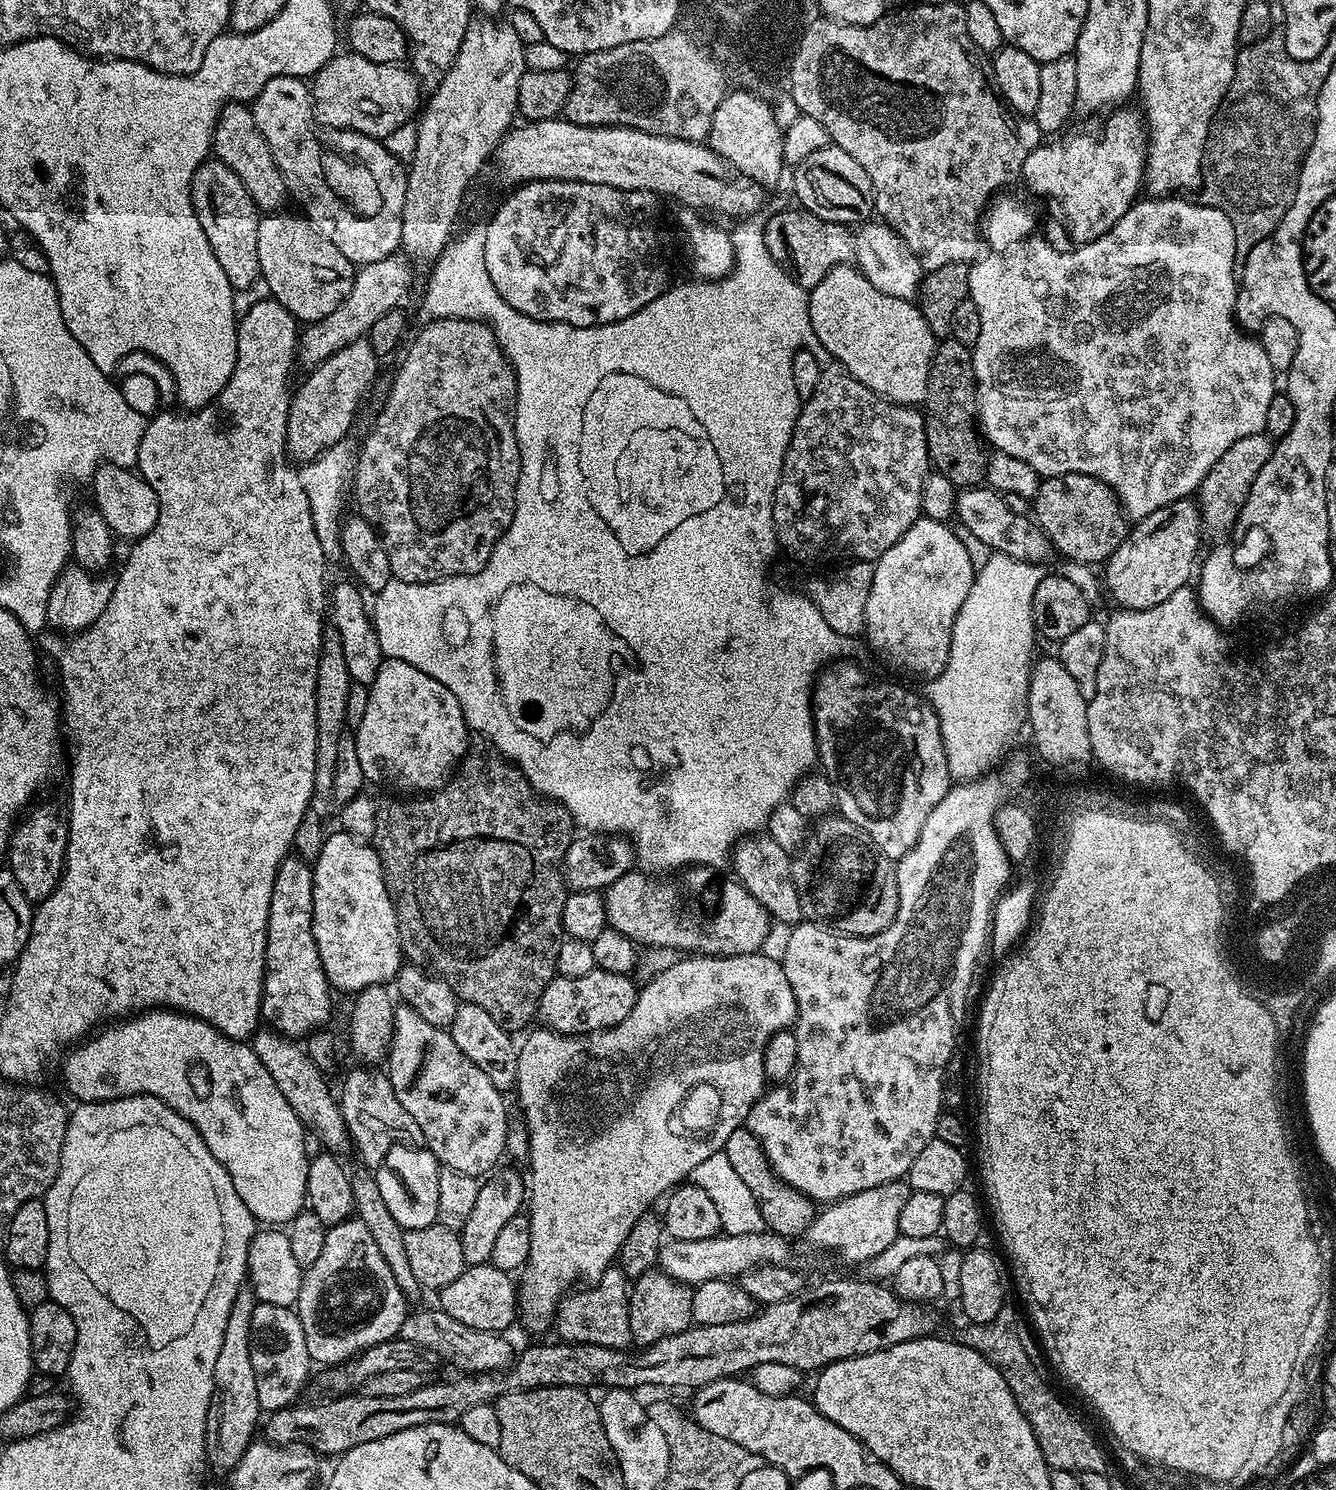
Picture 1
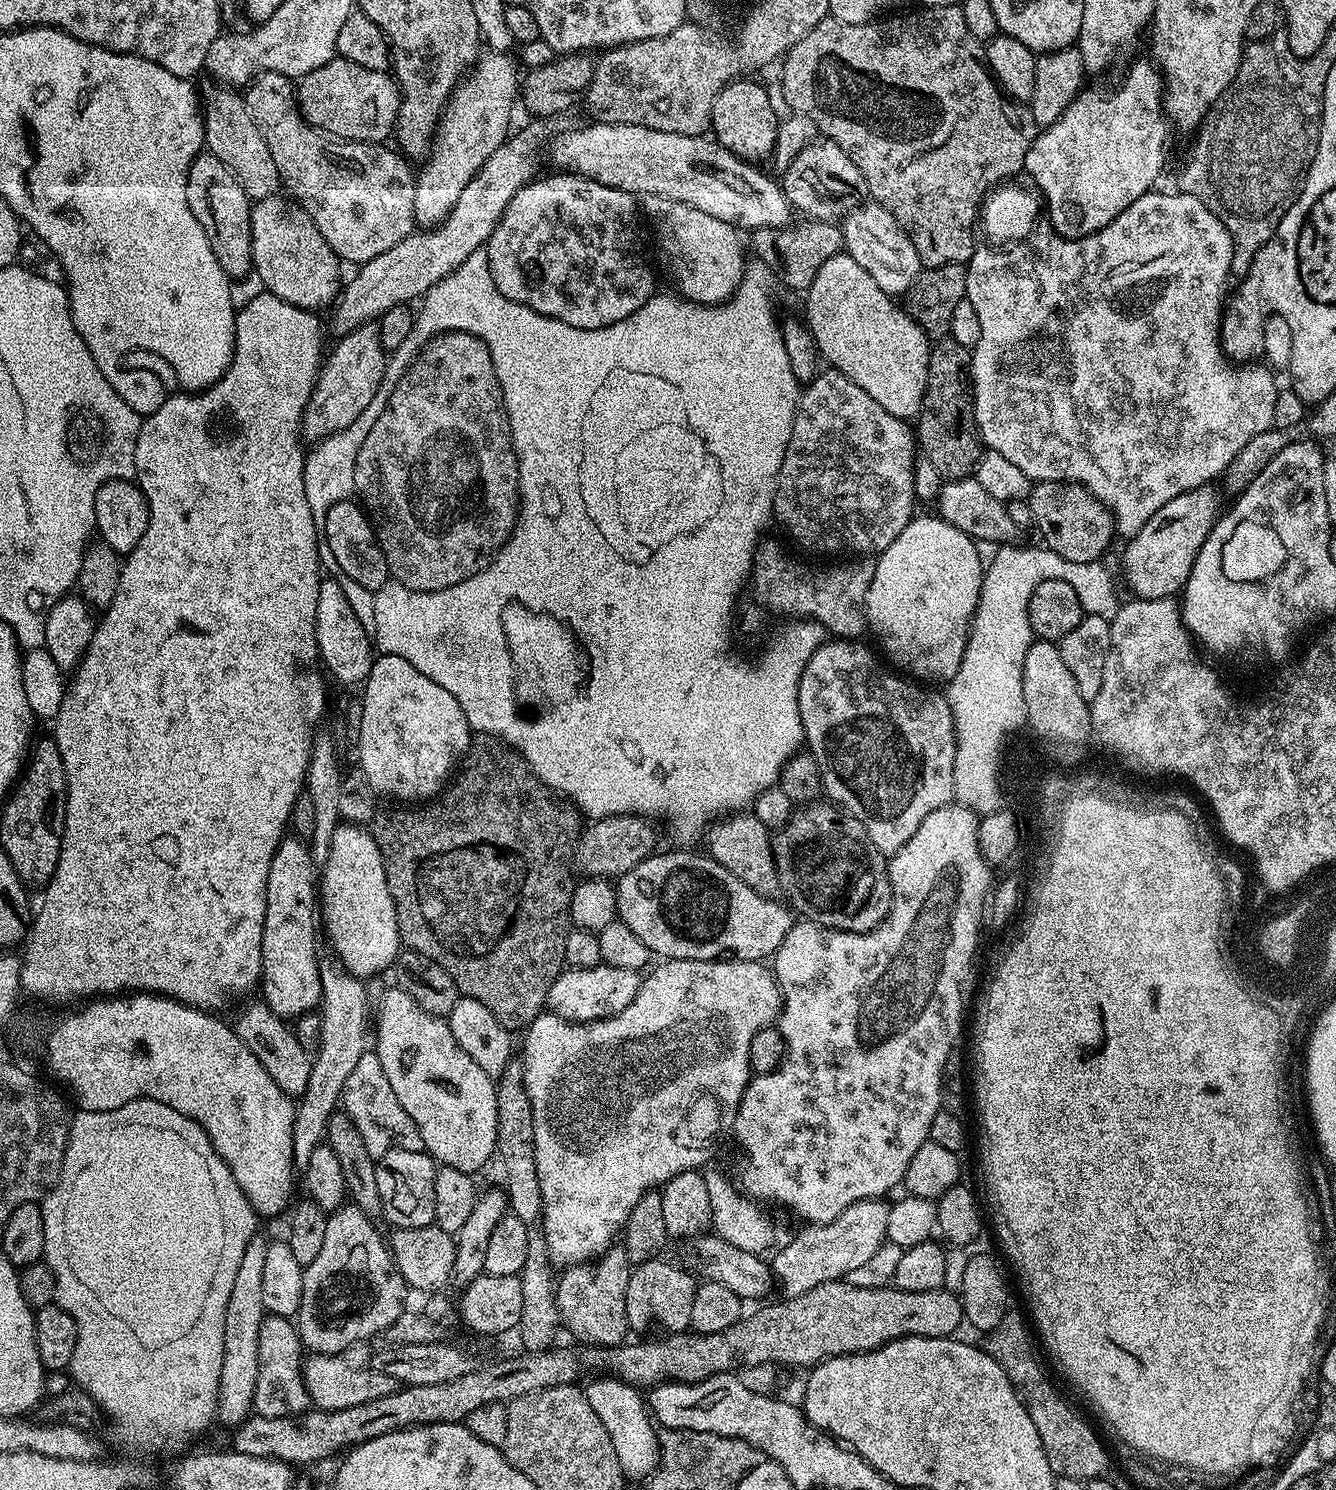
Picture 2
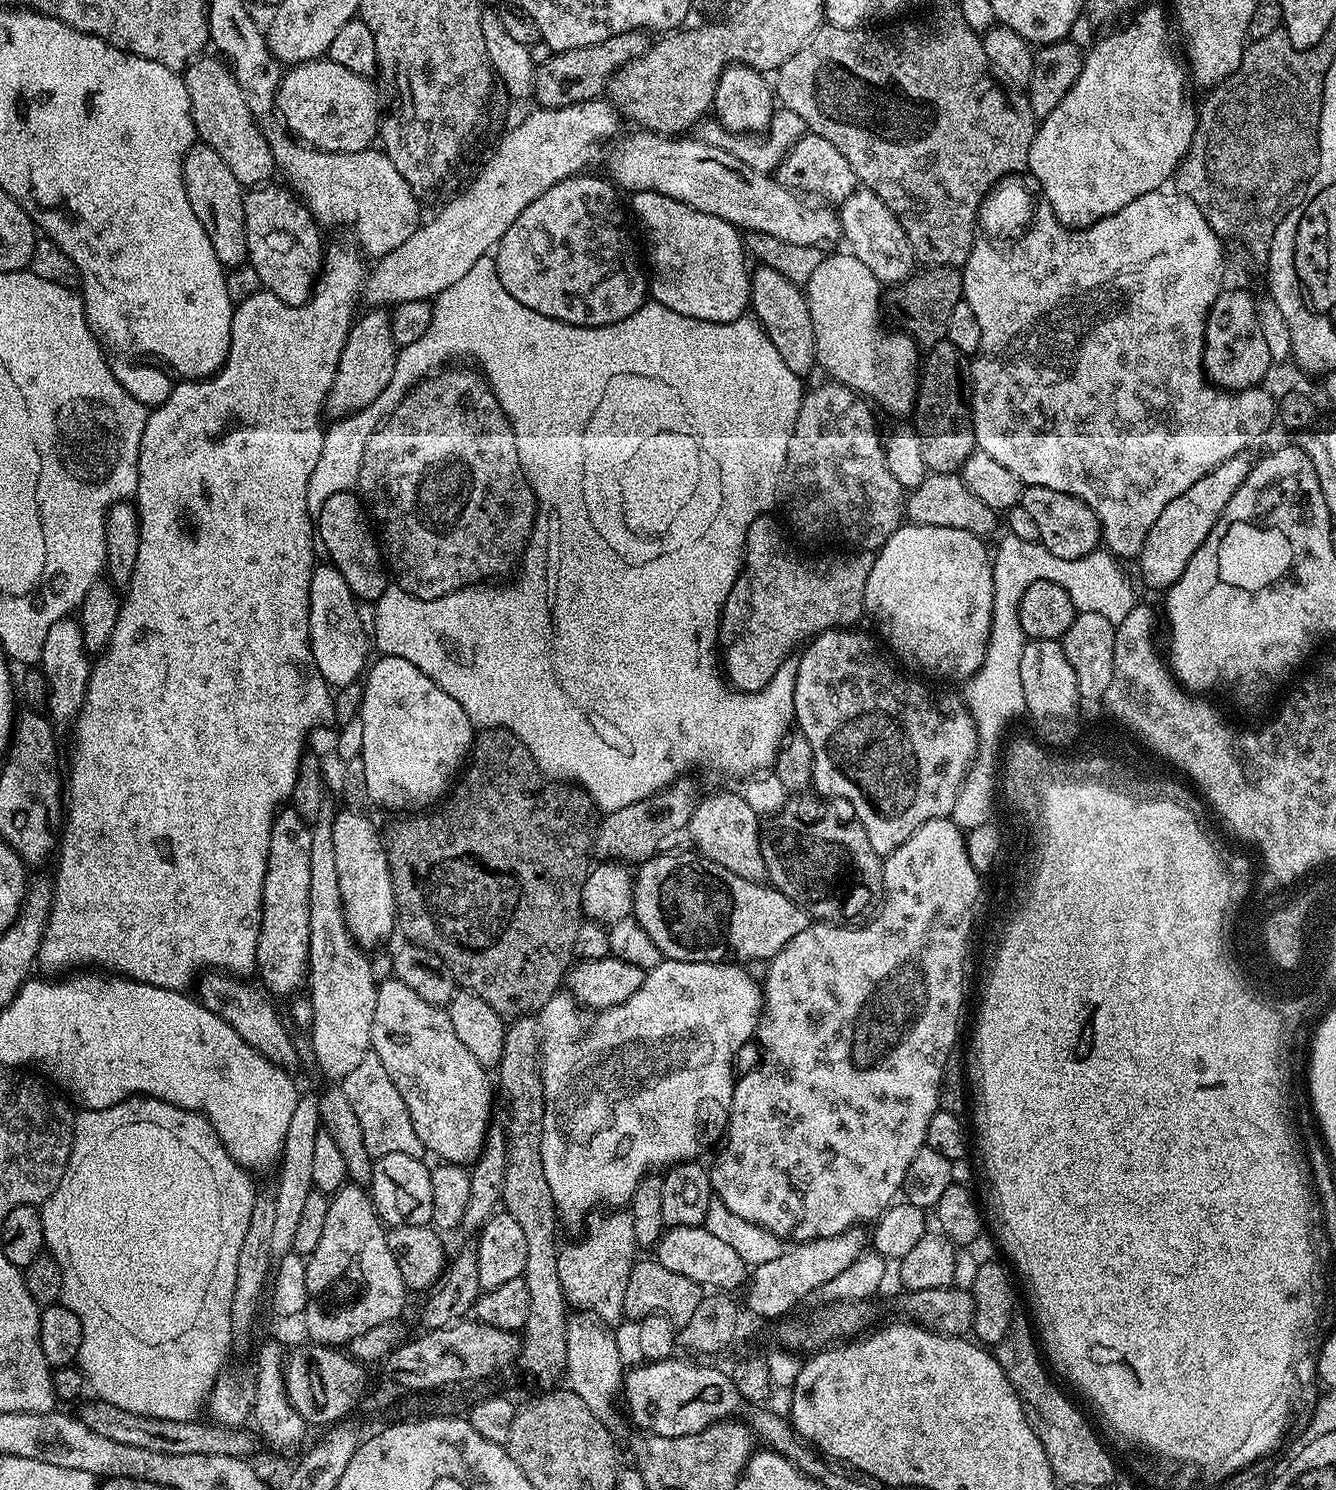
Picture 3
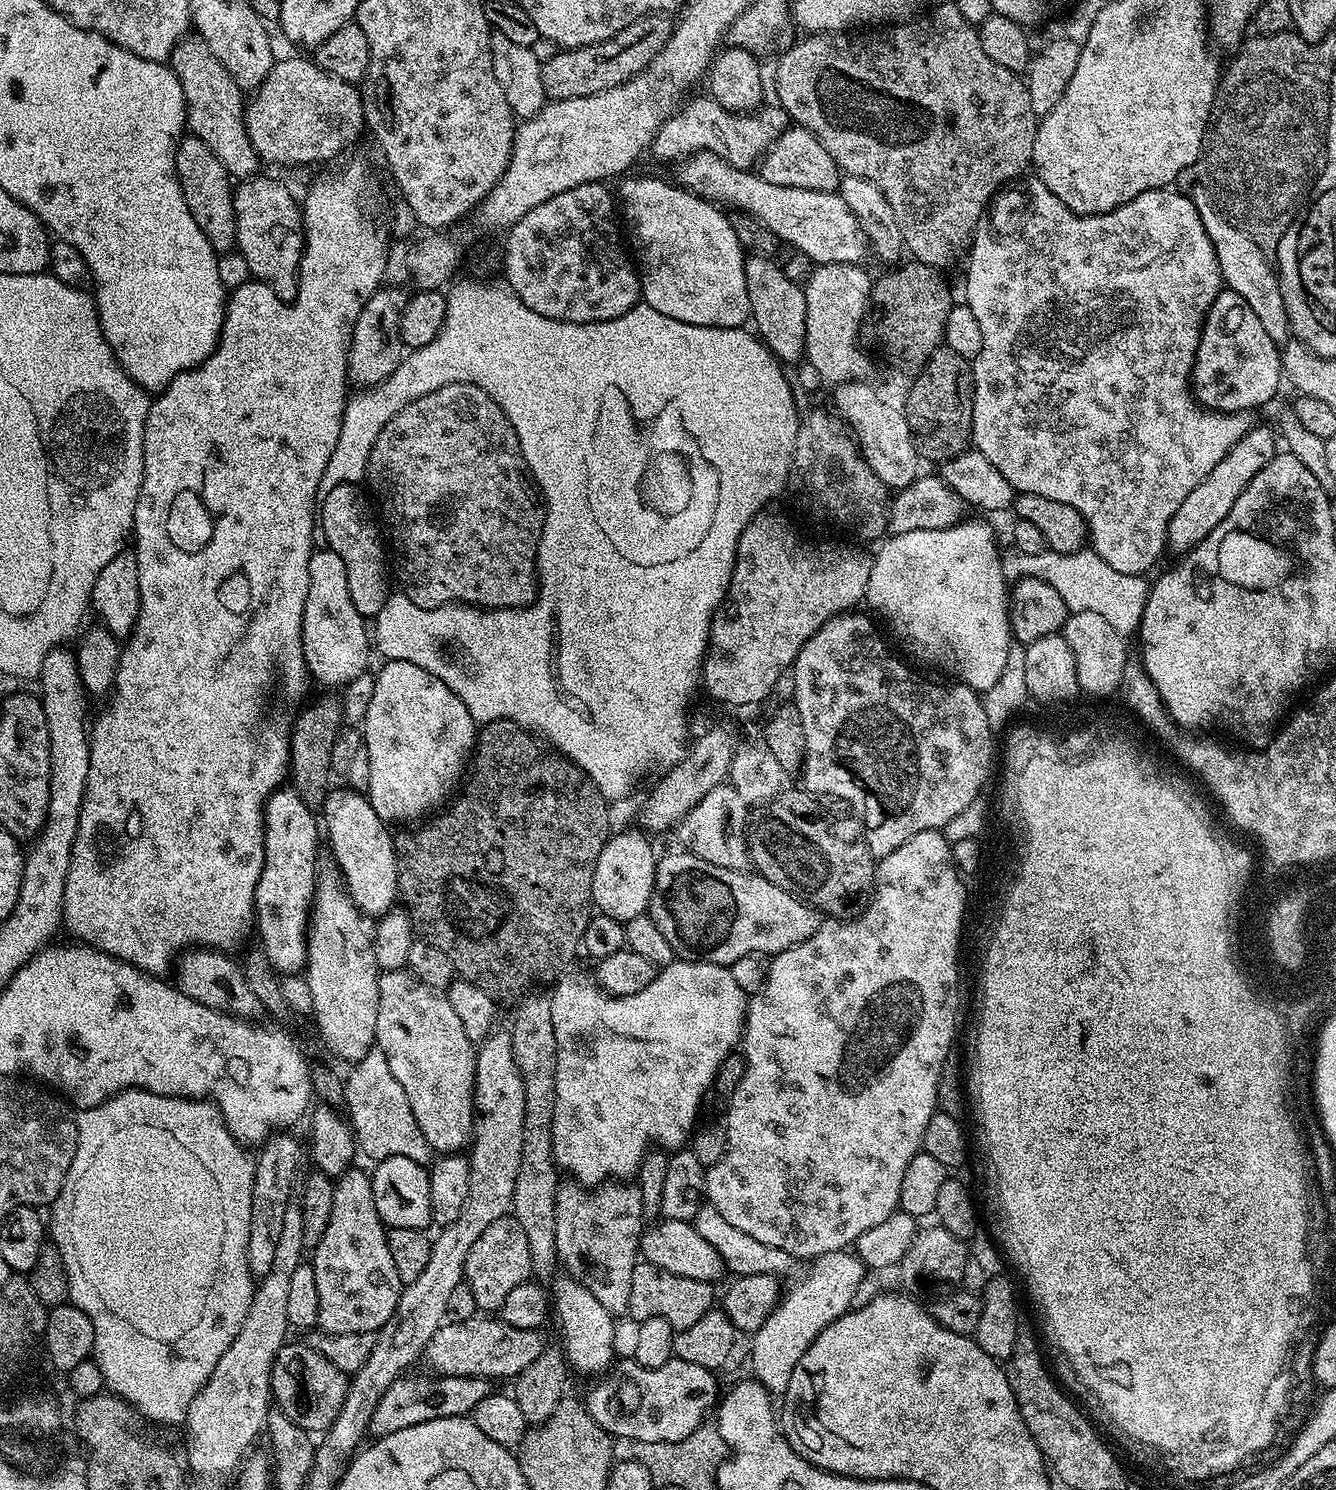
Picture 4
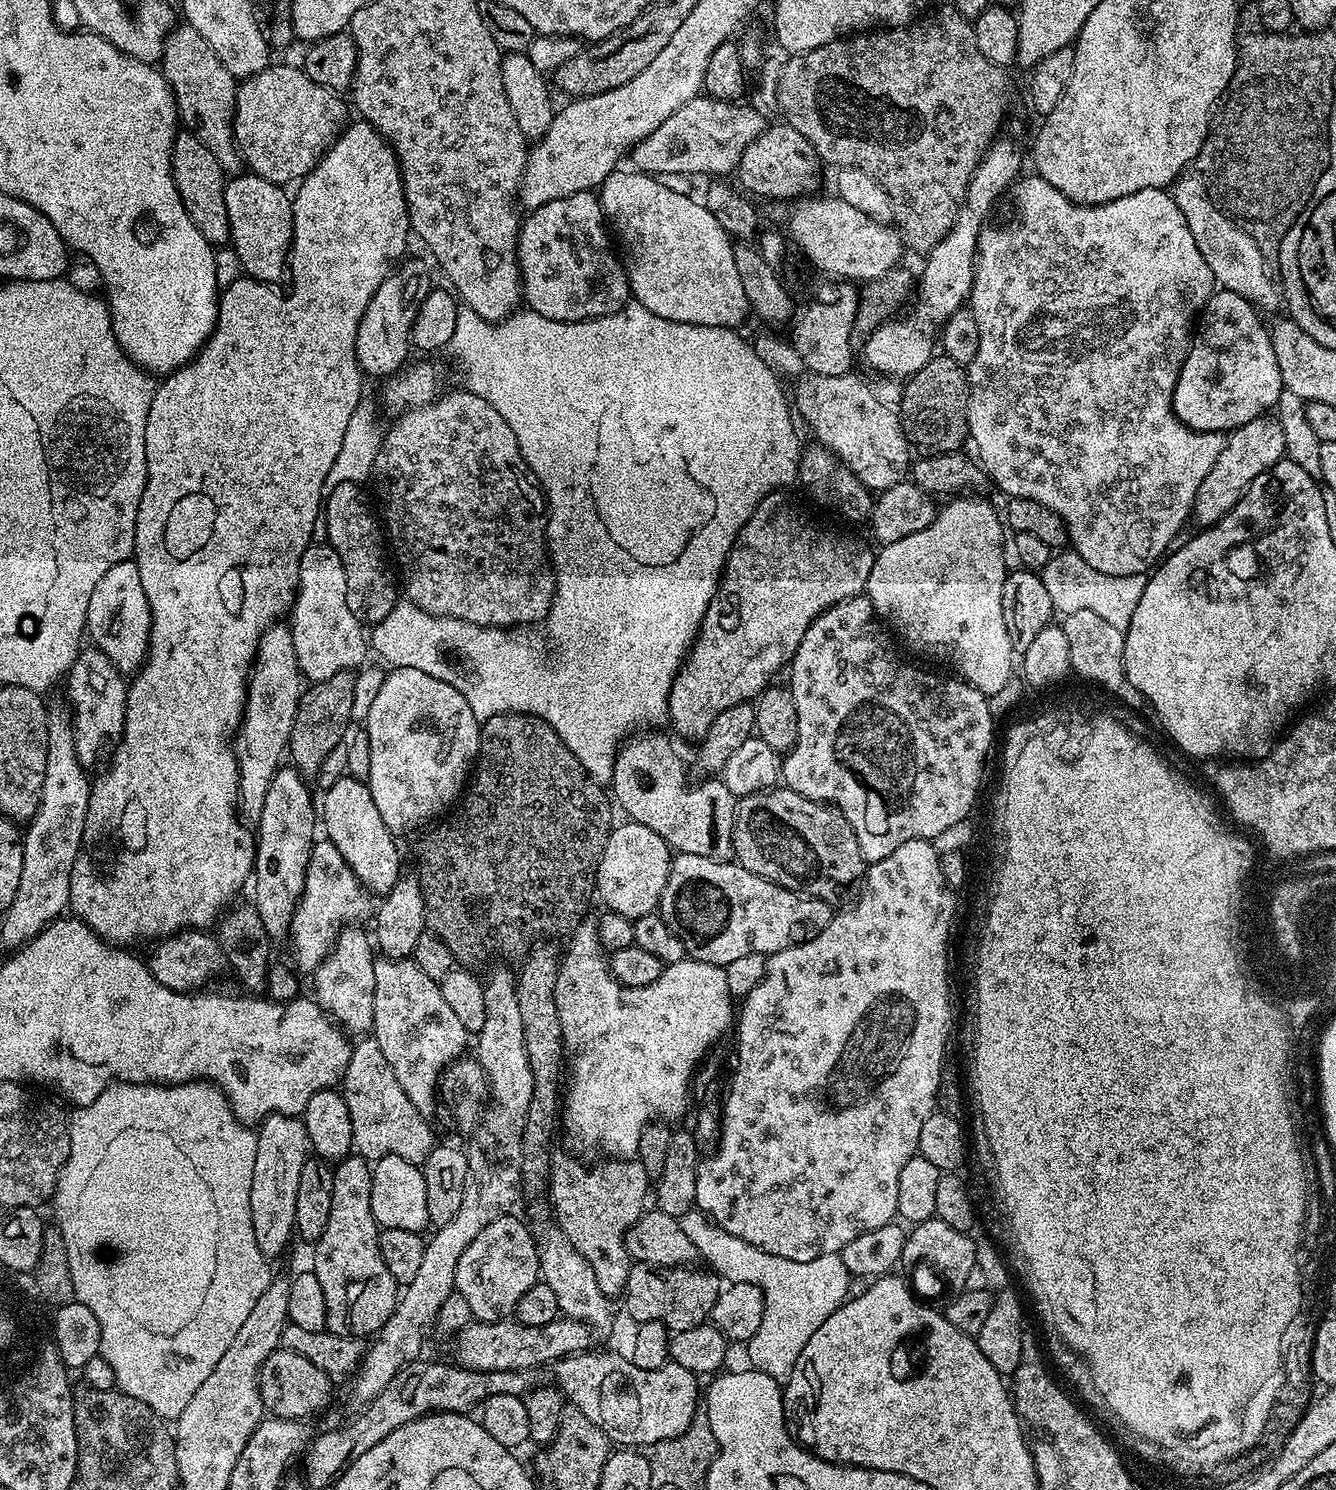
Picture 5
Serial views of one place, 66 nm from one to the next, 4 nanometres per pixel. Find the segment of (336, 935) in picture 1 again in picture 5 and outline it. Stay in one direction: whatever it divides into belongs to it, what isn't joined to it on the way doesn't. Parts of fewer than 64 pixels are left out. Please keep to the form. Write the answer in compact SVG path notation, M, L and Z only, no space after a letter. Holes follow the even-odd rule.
M345 774L334 782L334 786L323 789L322 795L323 835L338 846L338 854L346 858L350 870L354 870L365 890L372 894L388 893L402 877L400 852L396 849L397 837L388 829L386 822L382 822L382 814L378 814L378 806L374 806L367 783Z

